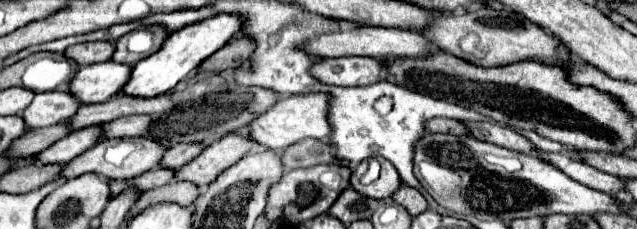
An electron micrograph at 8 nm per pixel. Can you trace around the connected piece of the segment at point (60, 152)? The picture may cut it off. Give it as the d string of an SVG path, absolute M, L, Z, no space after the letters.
M102 124L70 132L66 138L62 138L56 144L52 144L50 148L42 150L36 156L36 160L42 164L56 164L56 162L66 164L66 162L74 160L76 156L84 154L86 150L90 150L92 146L96 146L102 140L102 136L104 136Z

